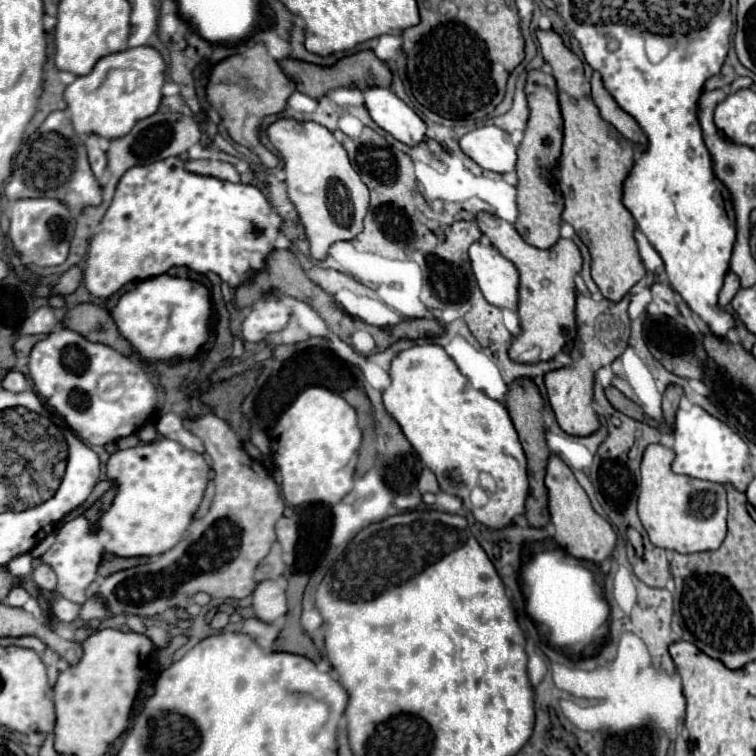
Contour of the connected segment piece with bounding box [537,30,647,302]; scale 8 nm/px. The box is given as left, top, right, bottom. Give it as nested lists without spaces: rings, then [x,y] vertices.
[[[537,32],[541,52],[553,68],[559,88],[559,104],[565,120],[563,154],[559,162],[559,186],[565,198],[563,220],[573,226],[591,252],[591,276],[603,298],[619,302],[647,272],[637,250],[637,224],[623,206],[623,182],[633,170],[633,146],[609,122],[605,122],[591,98],[583,62],[573,54],[555,32]]]

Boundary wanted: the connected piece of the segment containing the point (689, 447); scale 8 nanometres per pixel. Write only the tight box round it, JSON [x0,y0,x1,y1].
[673,406,753,492]

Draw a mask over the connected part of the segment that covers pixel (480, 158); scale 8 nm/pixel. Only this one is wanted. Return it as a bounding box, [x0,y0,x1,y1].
[461,126,517,174]

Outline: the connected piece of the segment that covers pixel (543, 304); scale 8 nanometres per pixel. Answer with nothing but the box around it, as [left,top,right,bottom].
[477,212,583,364]

